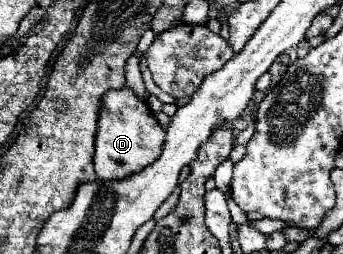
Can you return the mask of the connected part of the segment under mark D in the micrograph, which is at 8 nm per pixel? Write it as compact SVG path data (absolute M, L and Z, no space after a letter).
M131 88L109 90L103 96L97 136L95 136L95 172L99 180L117 180L141 172L147 164L157 160L165 140L165 130L155 120L153 110Z

